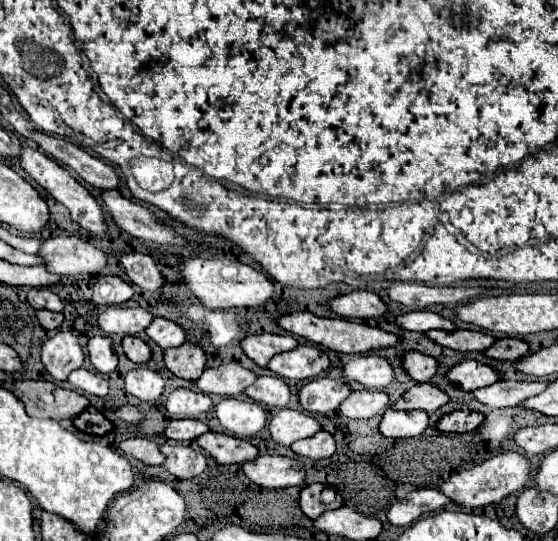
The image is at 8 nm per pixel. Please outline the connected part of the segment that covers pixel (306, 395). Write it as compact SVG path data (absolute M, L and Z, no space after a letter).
M314 379L300 389L300 405L312 413L330 413L340 407L340 403L352 393L350 385L340 379Z

